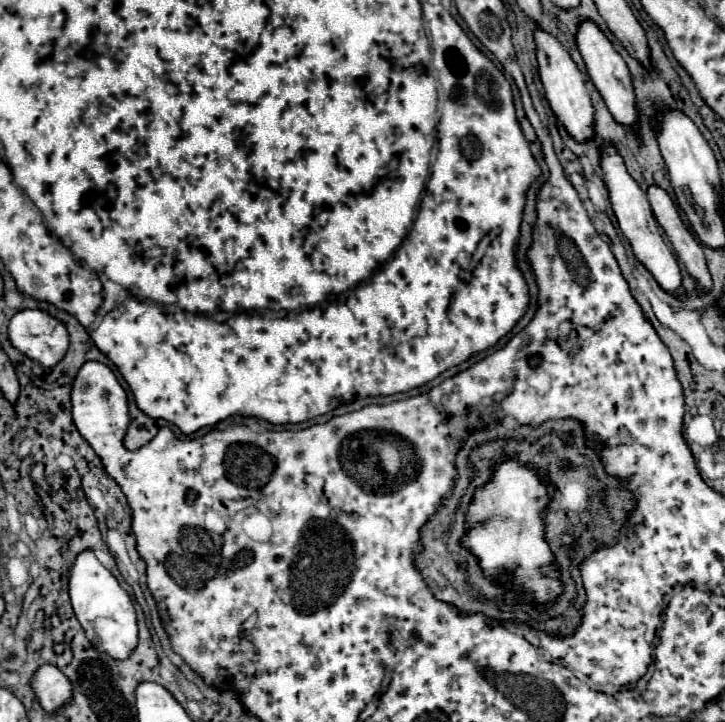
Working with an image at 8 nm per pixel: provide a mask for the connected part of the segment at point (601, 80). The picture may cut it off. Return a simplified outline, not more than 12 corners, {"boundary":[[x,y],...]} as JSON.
{"boundary":[[593,20],[579,22],[587,74],[619,124],[637,122],[629,68]]}

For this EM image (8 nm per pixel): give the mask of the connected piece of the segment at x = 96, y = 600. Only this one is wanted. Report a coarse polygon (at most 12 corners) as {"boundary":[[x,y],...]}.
{"boundary":[[91,550],[69,578],[73,612],[95,648],[137,646],[129,594]]}

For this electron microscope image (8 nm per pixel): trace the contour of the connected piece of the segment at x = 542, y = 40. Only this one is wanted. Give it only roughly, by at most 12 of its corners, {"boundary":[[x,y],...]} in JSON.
{"boundary":[[533,32],[545,96],[567,132],[593,136],[585,78],[555,34]]}

